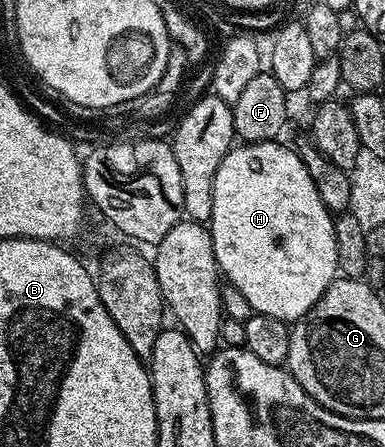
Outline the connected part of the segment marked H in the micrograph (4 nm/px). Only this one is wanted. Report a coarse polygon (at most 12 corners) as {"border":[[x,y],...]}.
{"border":[[232,146],[219,270],[291,325],[337,278],[335,220],[298,150]]}

